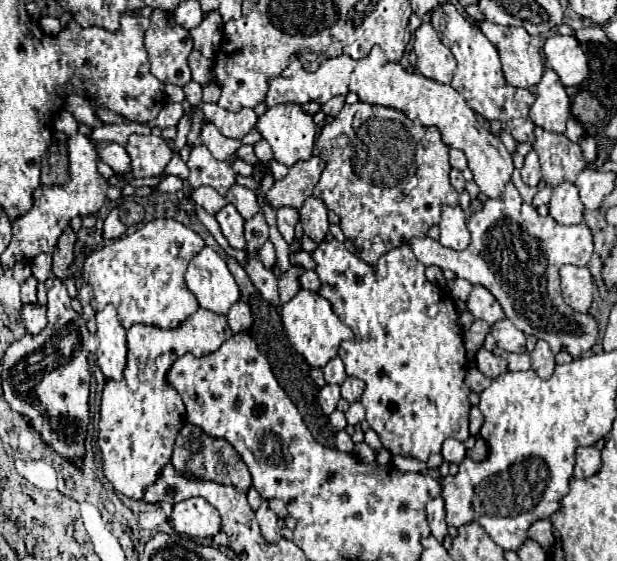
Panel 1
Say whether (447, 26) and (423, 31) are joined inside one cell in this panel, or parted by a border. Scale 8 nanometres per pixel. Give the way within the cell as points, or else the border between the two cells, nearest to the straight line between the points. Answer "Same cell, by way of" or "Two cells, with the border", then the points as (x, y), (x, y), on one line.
Two cells, with the border (430, 23), (439, 33), (441, 42), (451, 50), (457, 61), (451, 85)

